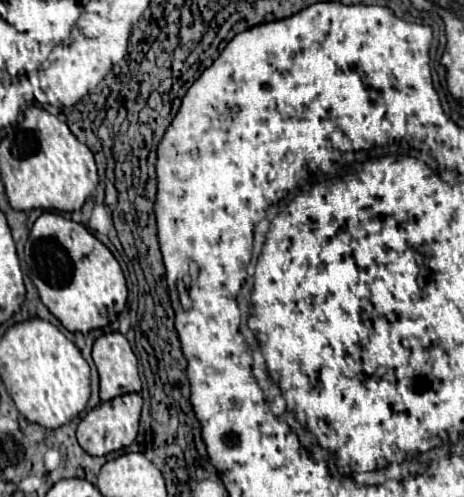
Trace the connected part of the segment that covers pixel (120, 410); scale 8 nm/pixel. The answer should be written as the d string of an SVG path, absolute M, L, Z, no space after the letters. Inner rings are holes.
M127 393L125 397L115 397L113 401L105 401L105 403L97 405L81 419L81 423L77 427L79 445L89 455L97 455L97 457L129 447L137 437L141 407L143 407L143 397L139 393Z

